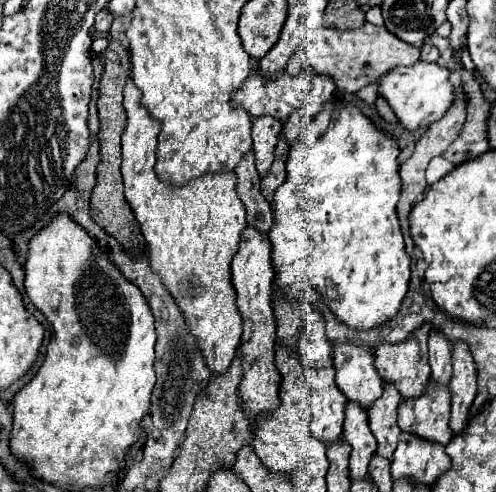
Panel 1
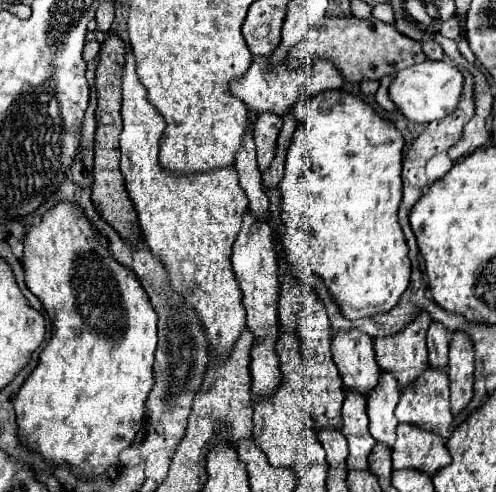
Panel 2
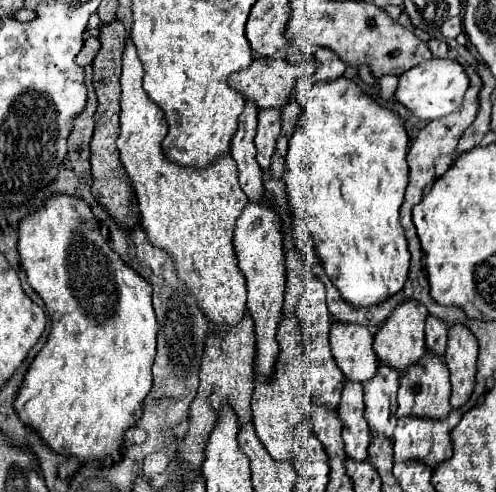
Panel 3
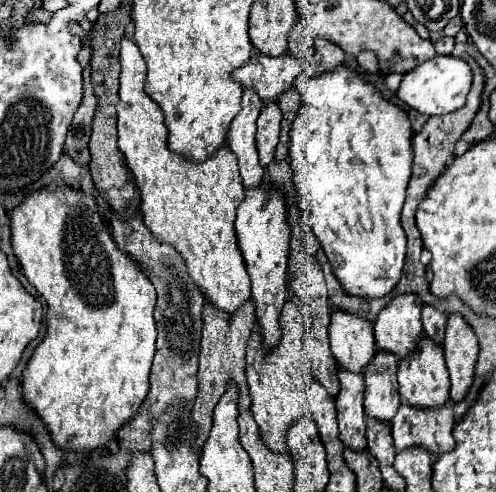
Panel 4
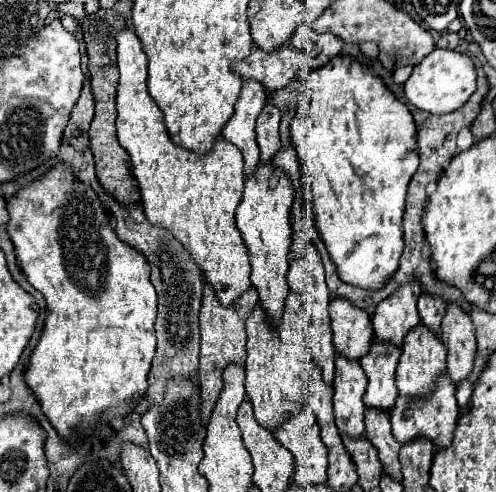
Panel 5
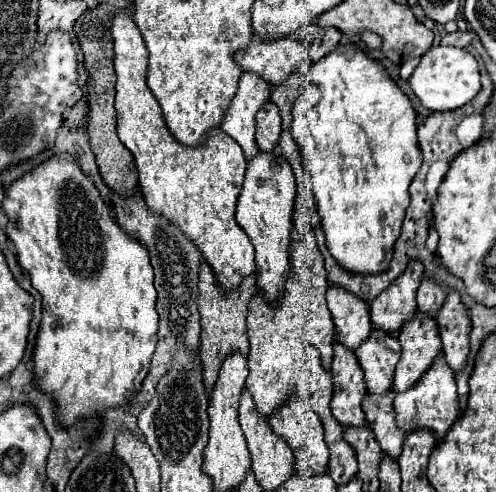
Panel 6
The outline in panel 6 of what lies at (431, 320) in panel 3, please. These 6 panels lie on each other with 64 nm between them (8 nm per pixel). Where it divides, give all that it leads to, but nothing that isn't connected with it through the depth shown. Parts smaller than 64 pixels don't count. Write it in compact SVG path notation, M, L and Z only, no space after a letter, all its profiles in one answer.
M424 276L418 288L418 310L428 314L430 318L436 318L444 300L446 300L446 292L434 280L428 280L428 276Z

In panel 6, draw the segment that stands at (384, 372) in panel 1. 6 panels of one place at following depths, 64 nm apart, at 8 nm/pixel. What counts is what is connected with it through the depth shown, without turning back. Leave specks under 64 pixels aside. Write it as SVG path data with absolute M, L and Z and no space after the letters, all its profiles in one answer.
M410 262L406 272L370 304L374 328L392 336L400 334L400 328L416 314L416 290L422 272L424 268L420 262Z

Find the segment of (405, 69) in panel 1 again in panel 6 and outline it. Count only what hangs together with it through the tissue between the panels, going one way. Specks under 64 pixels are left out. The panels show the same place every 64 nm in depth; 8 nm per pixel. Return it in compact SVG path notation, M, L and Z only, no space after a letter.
M432 46L428 54L422 56L420 64L410 76L410 88L418 102L432 112L450 112L466 102L470 102L480 90L480 70L476 58L464 48L452 46Z

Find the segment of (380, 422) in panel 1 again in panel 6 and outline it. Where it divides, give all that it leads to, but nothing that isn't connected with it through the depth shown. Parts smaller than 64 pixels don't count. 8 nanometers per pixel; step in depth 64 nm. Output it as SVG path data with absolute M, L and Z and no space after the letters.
M374 330L370 338L356 350L370 394L384 394L392 390L394 368L400 360L400 352L402 350L396 336L380 330Z

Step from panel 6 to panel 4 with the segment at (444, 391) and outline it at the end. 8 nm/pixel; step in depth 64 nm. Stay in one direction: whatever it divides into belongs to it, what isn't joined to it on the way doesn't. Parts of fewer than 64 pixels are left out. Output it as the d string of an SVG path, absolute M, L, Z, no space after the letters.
M452 402L436 410L400 406L392 420L392 438L396 452L402 452L412 446L426 448L434 456L452 452L454 448L452 408L454 408Z

